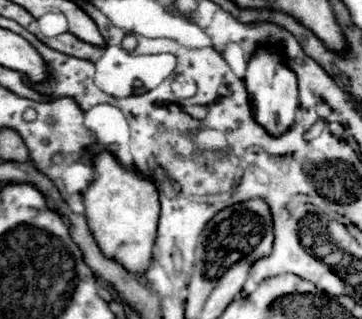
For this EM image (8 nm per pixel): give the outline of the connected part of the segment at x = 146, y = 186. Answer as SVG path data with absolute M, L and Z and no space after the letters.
M109 151L93 161L95 179L83 193L85 217L101 253L121 263L129 273L145 275L153 261L153 243L159 221L159 195L151 179L125 169Z

